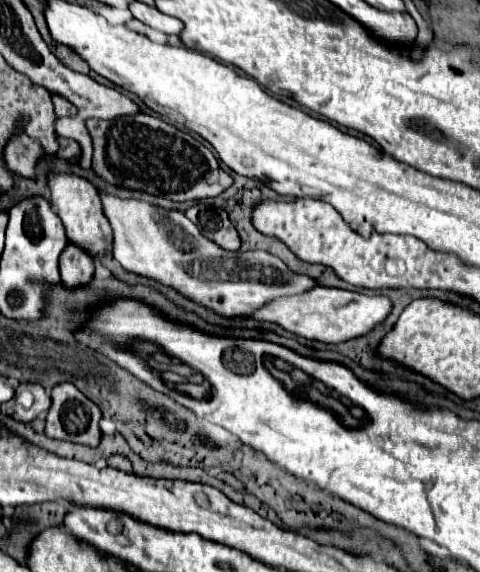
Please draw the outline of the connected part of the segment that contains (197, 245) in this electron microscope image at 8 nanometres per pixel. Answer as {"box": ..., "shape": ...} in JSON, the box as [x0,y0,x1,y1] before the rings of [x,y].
{"box":[101,193,317,317],"shape":[[[101,193],[101,201],[113,229],[113,257],[129,273],[171,287],[189,301],[223,317],[247,315],[273,297],[297,295],[317,287],[311,277],[291,273],[279,257],[267,251],[221,251],[181,211],[157,209],[141,201],[123,201],[105,193]]]}

